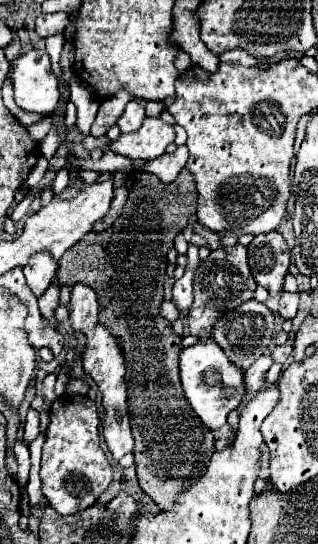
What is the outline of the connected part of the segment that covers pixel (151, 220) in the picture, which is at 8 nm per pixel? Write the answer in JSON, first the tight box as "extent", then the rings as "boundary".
{"extent":[56,167,214,509],"boundary":[[[184,167],[180,171],[180,175],[176,177],[176,181],[172,183],[162,183],[154,173],[146,173],[146,171],[140,171],[140,169],[134,169],[132,173],[128,173],[126,177],[126,185],[130,189],[130,195],[128,195],[128,201],[126,201],[126,207],[122,211],[122,215],[114,221],[112,227],[108,227],[106,231],[102,233],[86,233],[76,245],[72,245],[72,249],[68,249],[68,253],[64,253],[64,257],[60,257],[60,267],[58,267],[58,273],[56,273],[56,283],[58,285],[76,285],[76,283],[84,283],[88,287],[92,287],[98,295],[98,305],[100,305],[100,323],[114,335],[114,339],[118,341],[118,345],[122,347],[124,351],[124,359],[126,359],[126,387],[128,387],[128,415],[130,415],[130,425],[132,425],[132,435],[134,435],[134,457],[136,457],[136,473],[138,473],[138,483],[140,487],[154,499],[154,503],[160,507],[160,509],[170,509],[174,503],[176,503],[176,497],[180,493],[184,493],[184,489],[188,489],[190,485],[196,483],[196,479],[202,475],[202,471],[206,469],[206,463],[210,461],[212,453],[214,453],[214,437],[212,437],[212,431],[202,425],[202,421],[194,415],[194,411],[190,409],[184,393],[182,393],[182,385],[180,385],[180,377],[178,377],[178,351],[180,351],[180,337],[172,333],[170,329],[170,321],[166,321],[162,315],[160,315],[160,303],[162,303],[162,283],[164,283],[164,273],[166,273],[166,253],[168,249],[174,245],[174,237],[176,233],[180,233],[186,225],[188,225],[188,219],[196,213],[196,181],[192,177],[192,173]]]}

